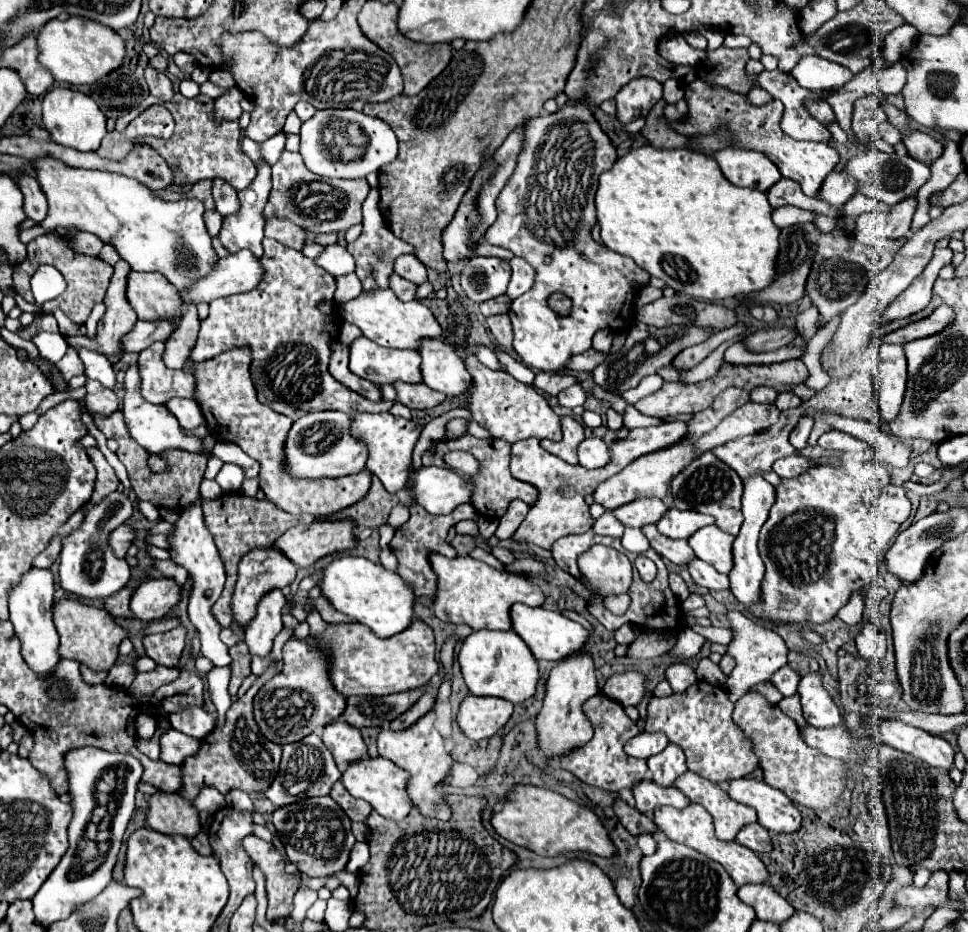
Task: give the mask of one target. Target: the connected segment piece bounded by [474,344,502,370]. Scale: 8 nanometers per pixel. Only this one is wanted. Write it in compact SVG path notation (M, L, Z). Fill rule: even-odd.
M478 344L474 350L476 350L474 356L476 356L484 366L488 366L488 368L492 368L492 370L502 370L500 364L498 364L498 360L496 360L496 356L494 356L494 352L492 352L488 346Z

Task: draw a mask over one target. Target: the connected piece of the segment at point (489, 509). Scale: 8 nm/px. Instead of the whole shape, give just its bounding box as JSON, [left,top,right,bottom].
[422,434,538,518]

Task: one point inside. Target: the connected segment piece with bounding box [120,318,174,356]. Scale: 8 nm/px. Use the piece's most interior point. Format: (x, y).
(143, 334)

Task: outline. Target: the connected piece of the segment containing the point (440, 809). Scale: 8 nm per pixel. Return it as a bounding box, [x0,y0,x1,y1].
[378,708,452,820]

